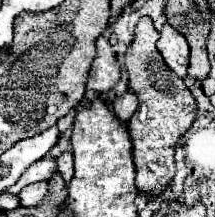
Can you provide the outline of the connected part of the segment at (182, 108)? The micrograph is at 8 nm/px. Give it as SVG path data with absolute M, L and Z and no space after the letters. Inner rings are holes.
M141 17L135 27L135 39L125 53L125 69L129 75L129 89L137 95L139 107L127 123L127 131L133 143L133 161L137 171L137 189L147 195L163 191L175 175L173 149L179 137L191 127L197 105L183 79L177 77L163 61L155 43L159 31L153 27L151 17Z

